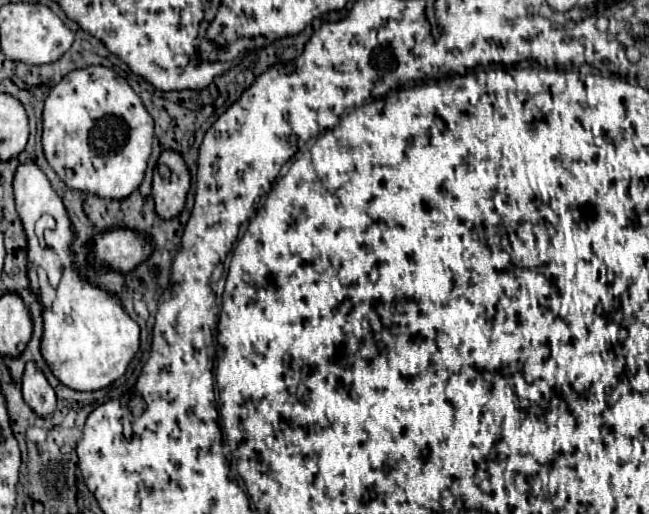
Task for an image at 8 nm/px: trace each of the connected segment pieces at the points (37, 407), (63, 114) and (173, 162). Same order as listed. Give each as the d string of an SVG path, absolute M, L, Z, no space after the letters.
M27 362L23 374L23 400L37 416L51 416L55 412L57 400L55 390L49 386L43 372L35 362Z
M89 66L69 72L49 92L41 140L49 166L69 188L107 200L123 200L145 178L153 144L153 118L123 78L105 66Z
M165 150L159 156L153 174L153 200L155 200L155 210L161 218L169 220L181 214L189 184L191 176L181 154Z

